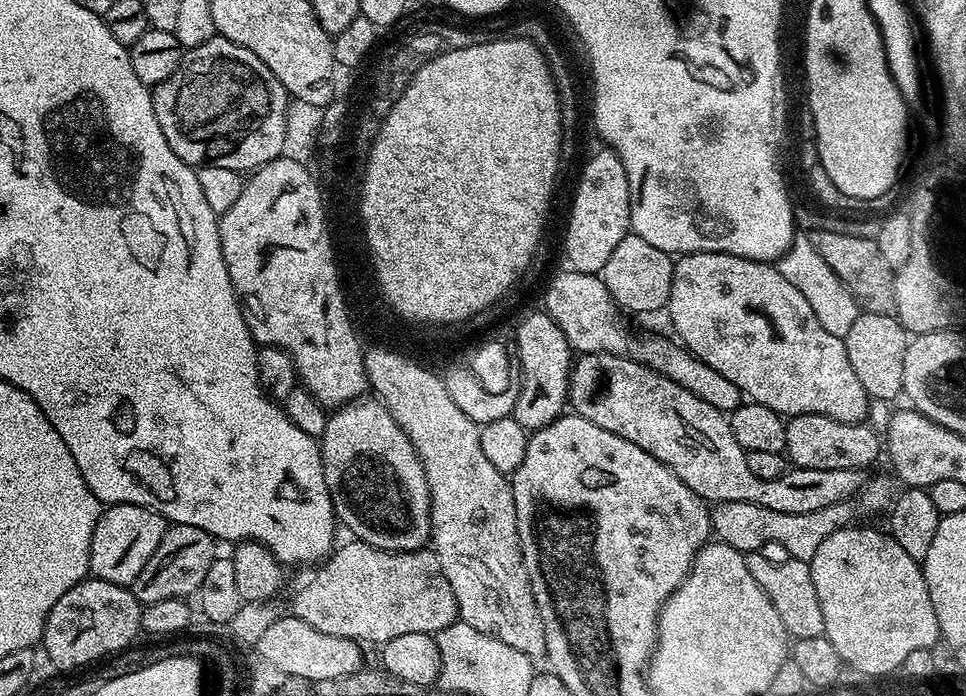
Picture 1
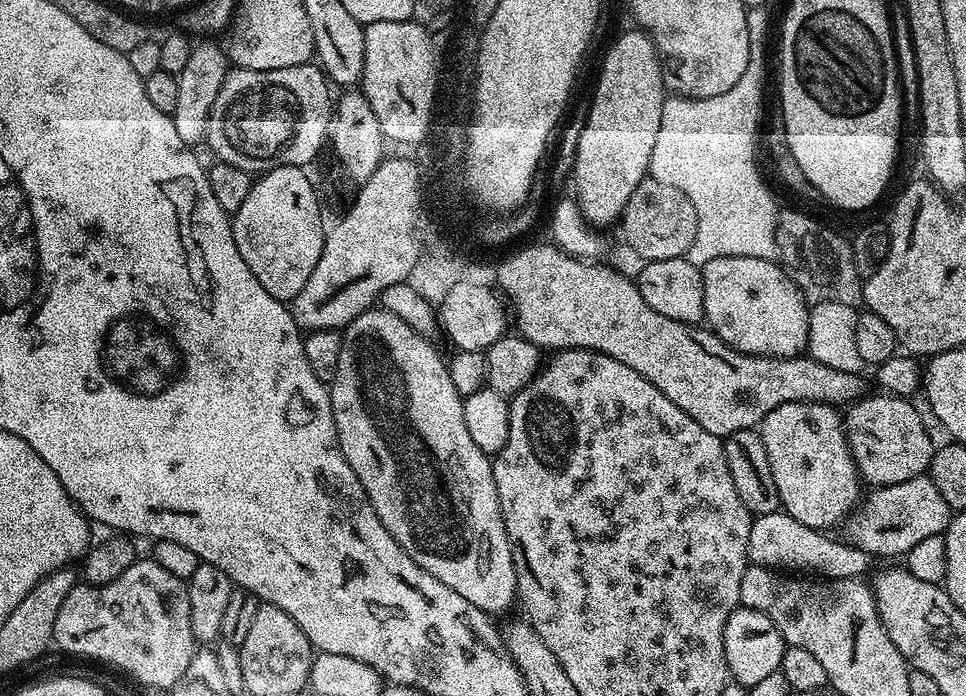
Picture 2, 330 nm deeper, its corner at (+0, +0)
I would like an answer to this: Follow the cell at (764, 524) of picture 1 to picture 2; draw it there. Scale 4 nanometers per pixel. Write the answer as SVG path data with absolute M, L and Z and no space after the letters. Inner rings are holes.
M927 474L915 476L906 482L876 486L869 492L872 493L869 496L867 493L861 499L846 521L846 540L854 547L866 550L873 558L907 557L908 552L918 546L918 542L939 536L948 527L948 503L946 498L942 498L942 494L938 494L938 486L934 486L932 477Z

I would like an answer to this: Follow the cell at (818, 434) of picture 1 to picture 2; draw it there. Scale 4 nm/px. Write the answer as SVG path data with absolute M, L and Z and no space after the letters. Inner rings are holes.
M865 395L847 405L843 413L844 432L861 481L868 486L883 486L925 475L932 464L934 443L919 410L911 399L879 395Z

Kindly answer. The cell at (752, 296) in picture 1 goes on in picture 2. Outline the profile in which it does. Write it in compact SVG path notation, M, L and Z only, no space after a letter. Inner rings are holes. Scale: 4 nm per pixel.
M719 256L702 266L704 320L717 338L736 352L751 356L799 356L808 347L809 305L788 273L776 260Z

